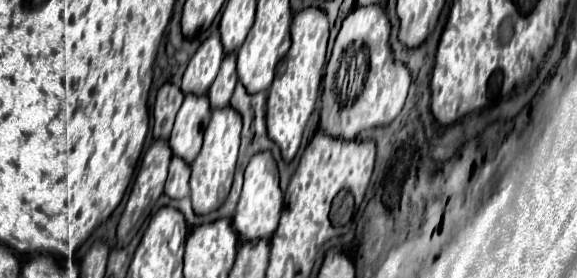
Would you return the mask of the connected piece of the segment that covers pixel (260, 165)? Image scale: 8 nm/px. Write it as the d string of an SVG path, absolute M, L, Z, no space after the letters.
M262 151L254 155L246 167L244 173L244 189L236 207L236 215L232 219L232 225L240 239L244 241L258 241L258 239L270 239L274 231L278 229L280 213L284 205L284 195L278 187L278 167L270 151Z

